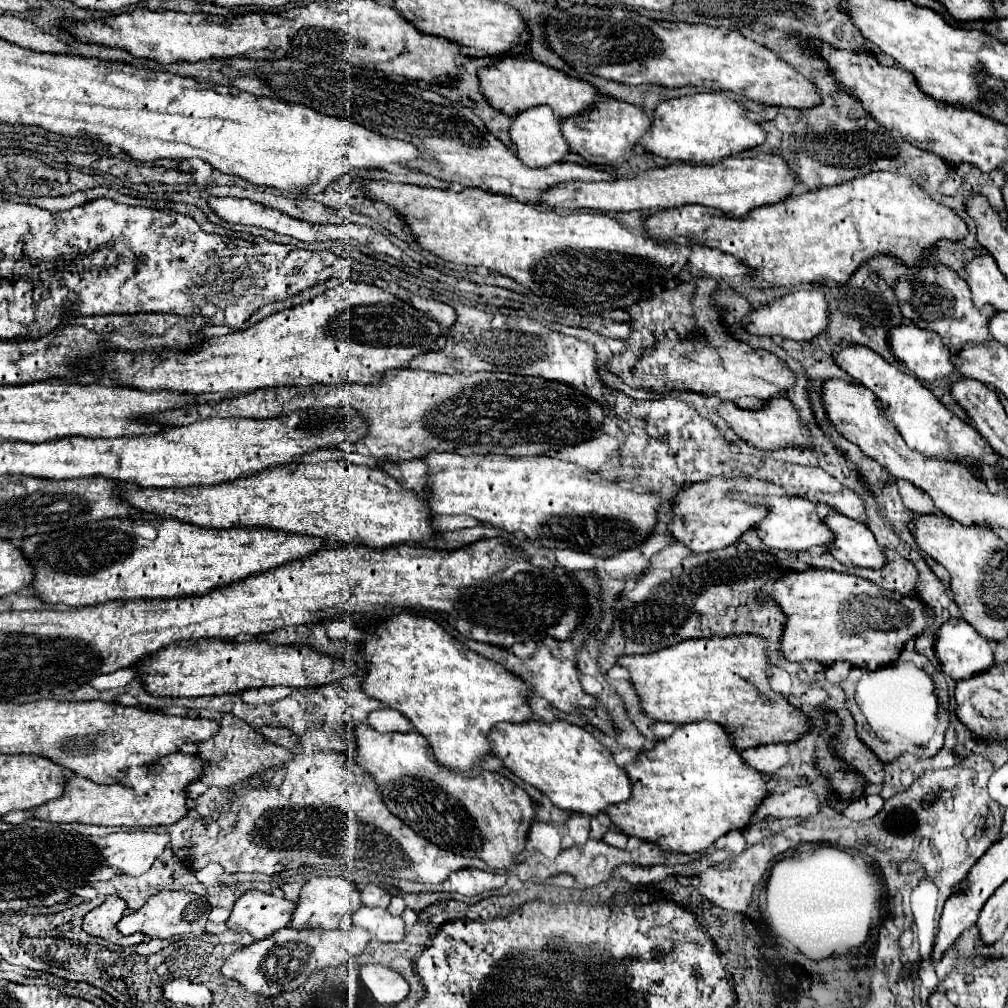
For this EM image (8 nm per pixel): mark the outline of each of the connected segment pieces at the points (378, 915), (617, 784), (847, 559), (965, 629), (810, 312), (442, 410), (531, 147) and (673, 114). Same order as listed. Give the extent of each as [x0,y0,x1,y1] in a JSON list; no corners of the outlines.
[[353,906,405,944],[489,720,631,816],[827,514,887,570],[935,618,993,680],[743,288,831,342],[163,368,605,462],[511,106,569,166],[643,92,767,164]]

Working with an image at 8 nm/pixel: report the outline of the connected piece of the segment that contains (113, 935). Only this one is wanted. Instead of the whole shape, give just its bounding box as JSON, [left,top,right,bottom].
[83,896,143,946]

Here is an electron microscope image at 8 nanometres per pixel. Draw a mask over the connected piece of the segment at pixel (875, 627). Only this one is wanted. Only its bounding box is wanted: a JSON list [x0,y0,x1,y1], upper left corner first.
[767,570,935,670]

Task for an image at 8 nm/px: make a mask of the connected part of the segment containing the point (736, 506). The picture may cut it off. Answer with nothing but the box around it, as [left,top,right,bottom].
[671,478,773,552]

